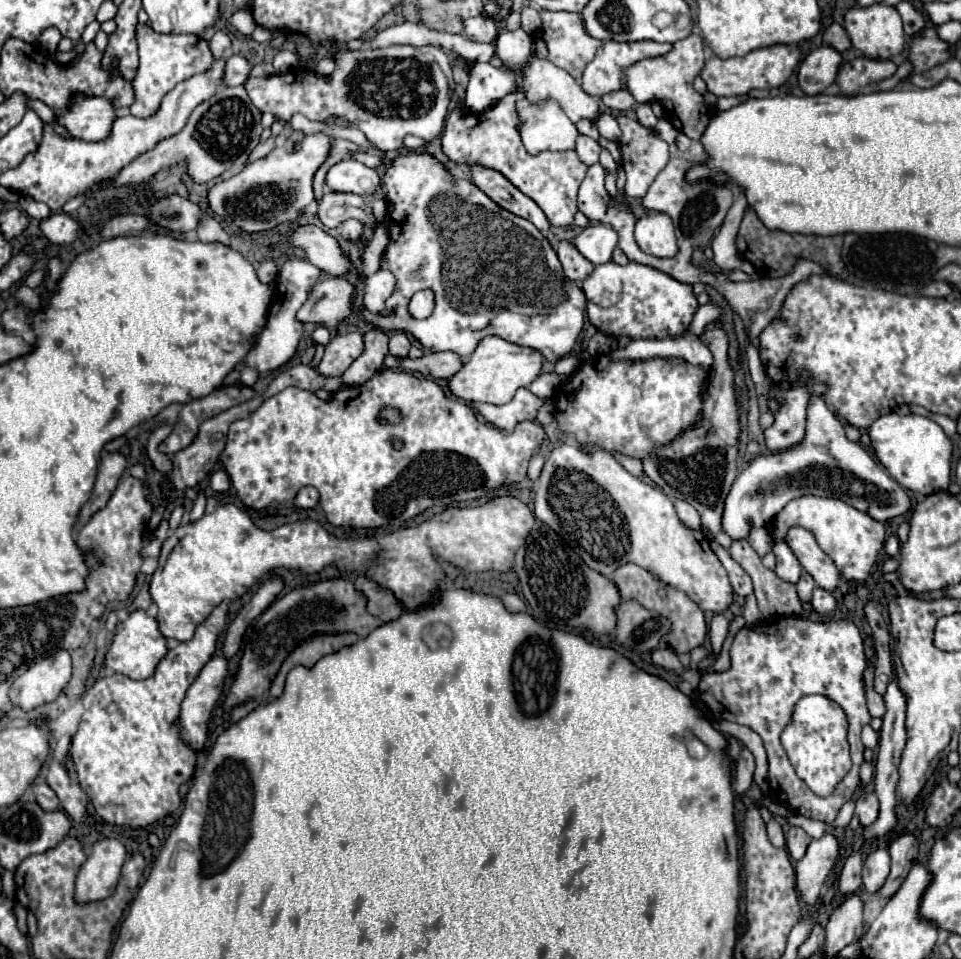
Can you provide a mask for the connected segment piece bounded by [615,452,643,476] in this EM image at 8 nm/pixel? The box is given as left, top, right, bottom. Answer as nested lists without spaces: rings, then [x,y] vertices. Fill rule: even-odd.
[[[615,452],[615,458],[619,464],[623,464],[633,476],[643,476],[643,468],[641,468],[641,460],[639,458],[633,458],[633,456],[627,456],[623,452]]]

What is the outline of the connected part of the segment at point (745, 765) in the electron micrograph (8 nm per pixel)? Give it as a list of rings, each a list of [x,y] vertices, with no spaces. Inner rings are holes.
[[[743,748],[741,750],[741,760],[737,762],[737,770],[735,770],[735,780],[733,780],[733,790],[739,794],[745,794],[751,784],[753,784],[753,772],[755,772],[755,758],[753,754]]]

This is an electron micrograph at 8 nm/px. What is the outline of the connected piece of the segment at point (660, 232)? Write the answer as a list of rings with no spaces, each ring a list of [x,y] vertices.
[[[643,214],[635,224],[635,240],[643,252],[659,258],[671,258],[671,254],[677,254],[675,226],[667,214]]]

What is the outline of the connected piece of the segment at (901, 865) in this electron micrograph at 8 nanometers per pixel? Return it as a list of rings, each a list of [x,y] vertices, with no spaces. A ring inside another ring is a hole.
[[[901,834],[891,846],[889,846],[889,854],[891,854],[891,874],[883,886],[883,890],[879,890],[879,896],[893,896],[903,878],[909,874],[915,858],[919,852],[919,842],[913,834]]]

